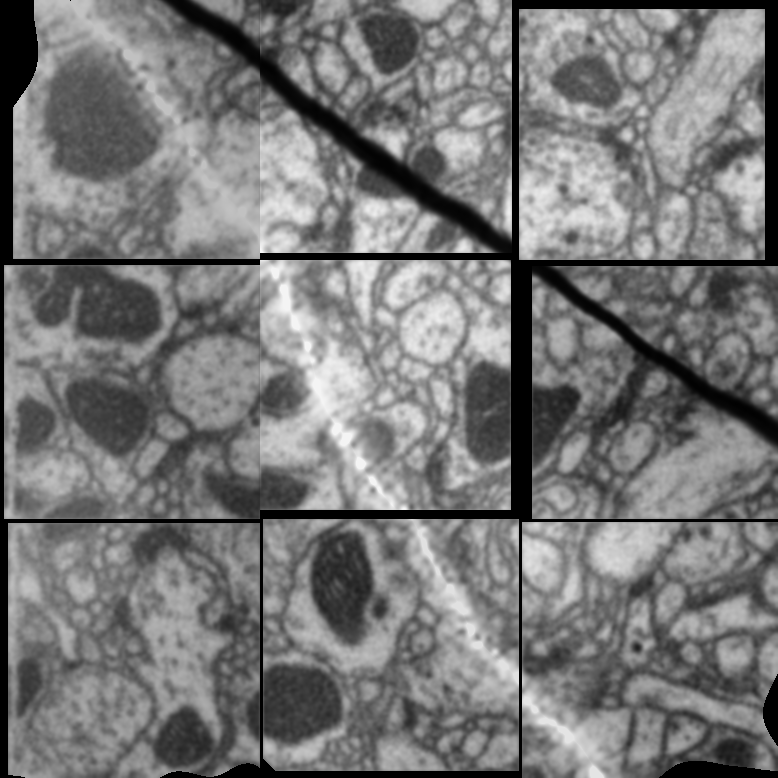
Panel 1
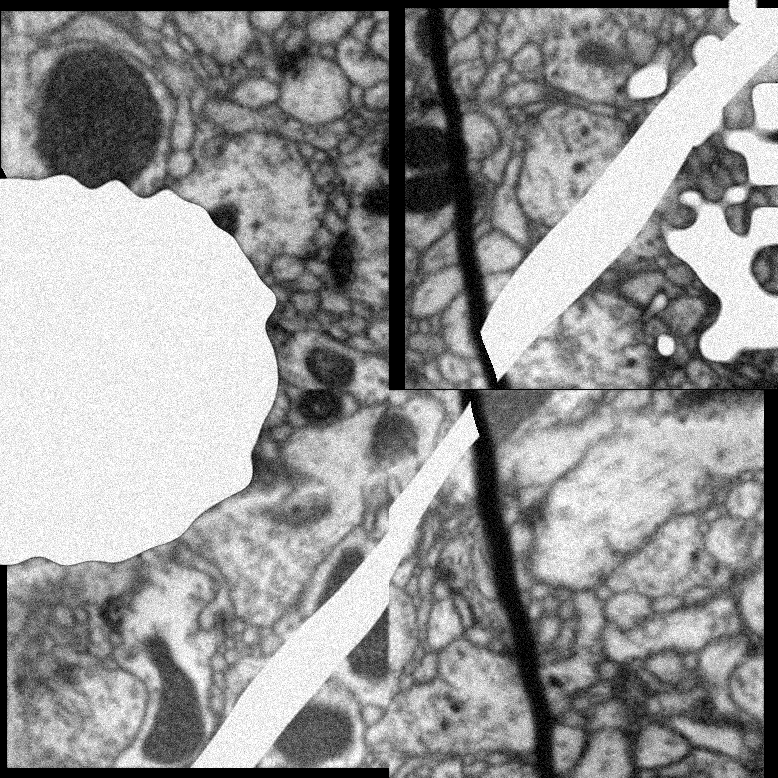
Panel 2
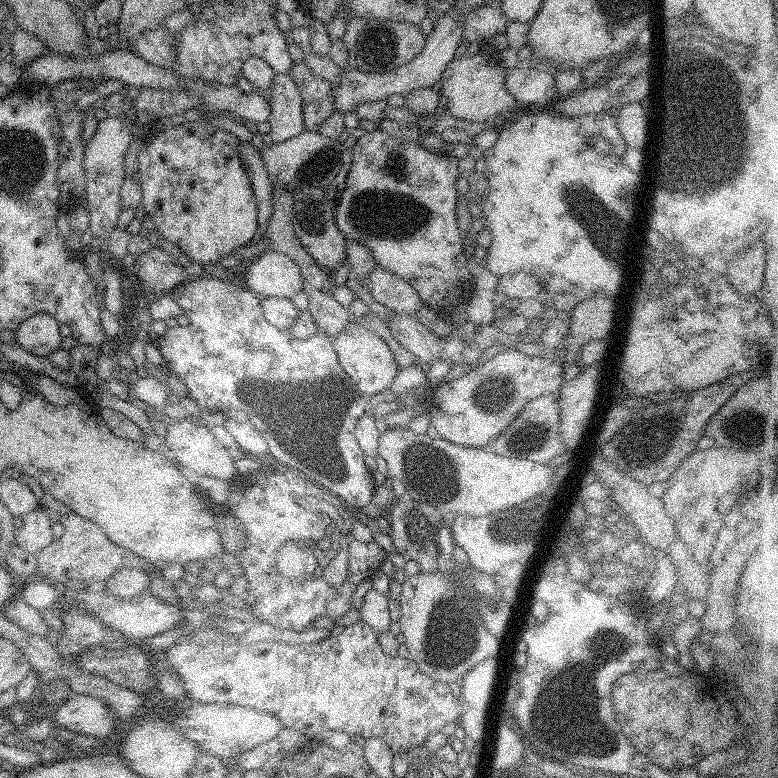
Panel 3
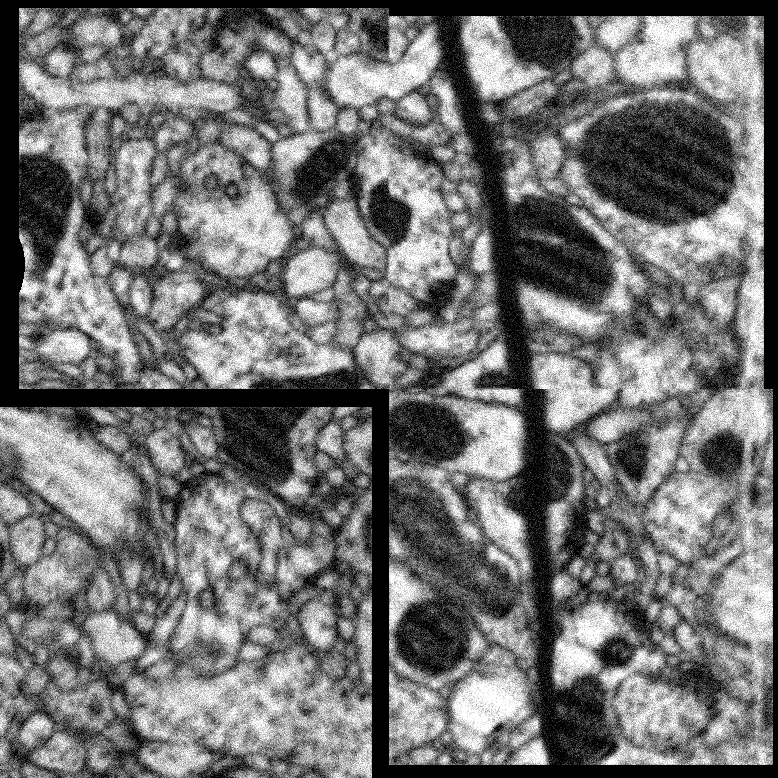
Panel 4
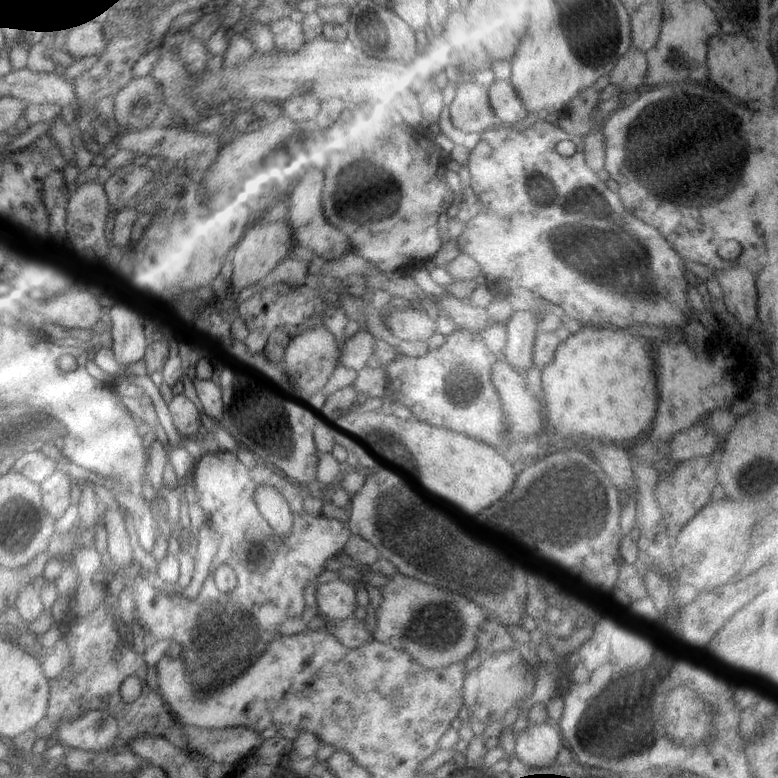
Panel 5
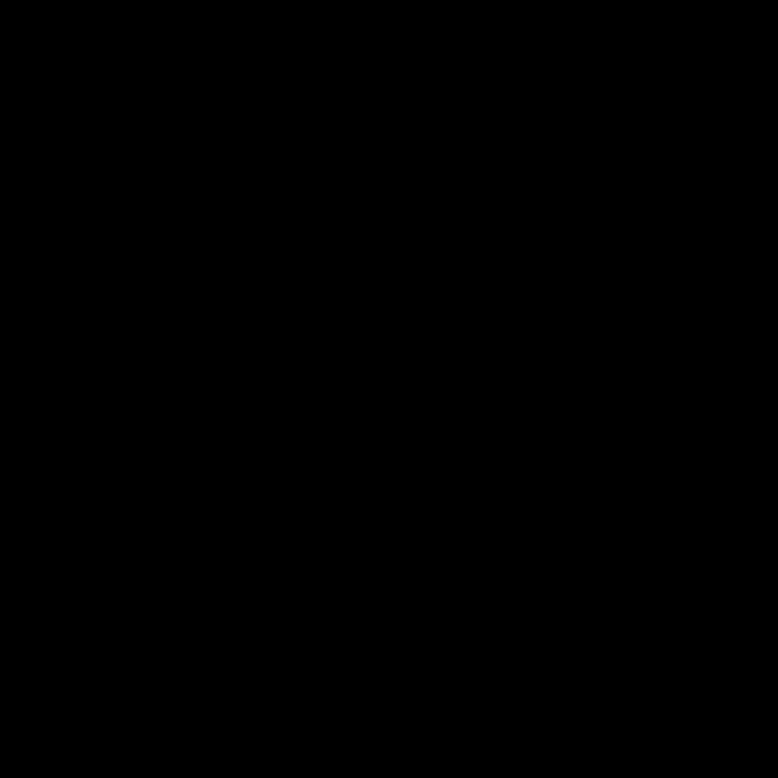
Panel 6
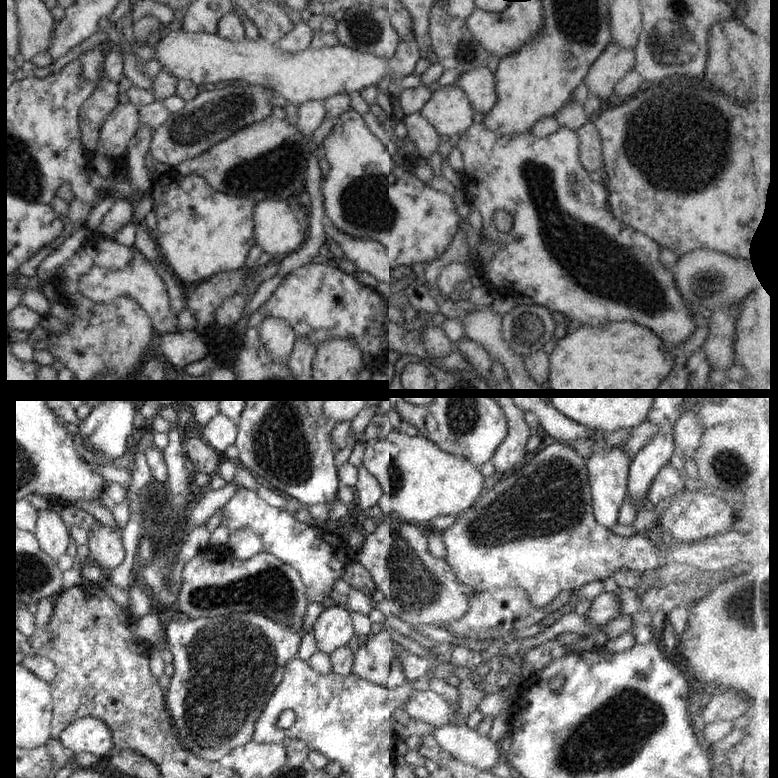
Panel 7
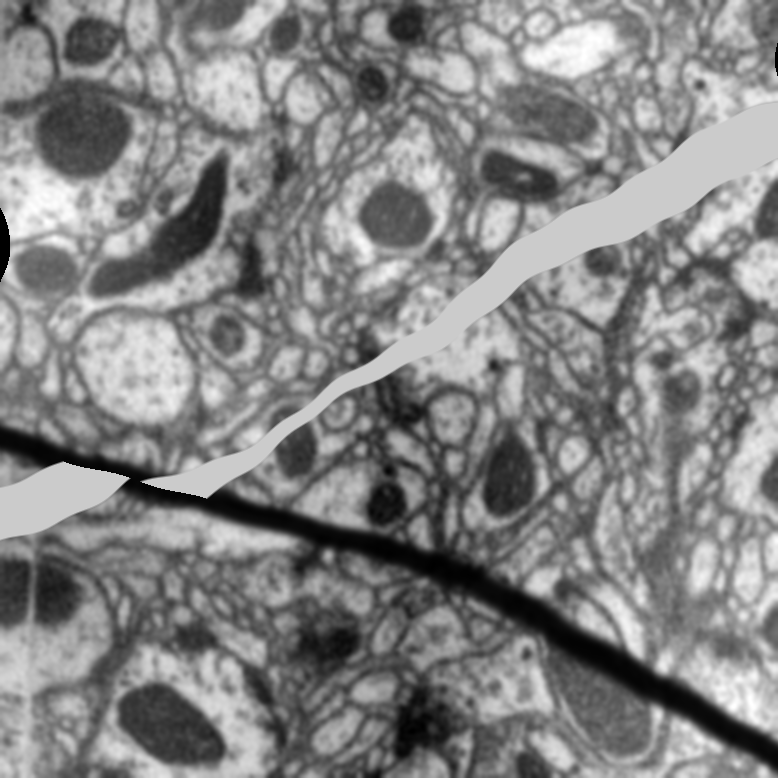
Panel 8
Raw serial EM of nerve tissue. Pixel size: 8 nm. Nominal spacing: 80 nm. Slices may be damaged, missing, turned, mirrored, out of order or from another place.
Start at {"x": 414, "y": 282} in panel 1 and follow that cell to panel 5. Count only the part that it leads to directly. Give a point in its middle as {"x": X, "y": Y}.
{"x": 410, "y": 326}

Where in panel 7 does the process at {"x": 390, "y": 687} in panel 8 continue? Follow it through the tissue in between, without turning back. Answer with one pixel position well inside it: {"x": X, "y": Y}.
{"x": 427, "y": 707}

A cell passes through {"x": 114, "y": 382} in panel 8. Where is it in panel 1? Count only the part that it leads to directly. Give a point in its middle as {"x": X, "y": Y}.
{"x": 214, "y": 381}

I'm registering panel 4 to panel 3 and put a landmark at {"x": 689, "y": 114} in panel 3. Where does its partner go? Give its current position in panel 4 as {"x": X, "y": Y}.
{"x": 676, "y": 156}

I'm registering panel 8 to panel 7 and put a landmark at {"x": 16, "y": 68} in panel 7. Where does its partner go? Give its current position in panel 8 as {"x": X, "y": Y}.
{"x": 751, "y": 58}

